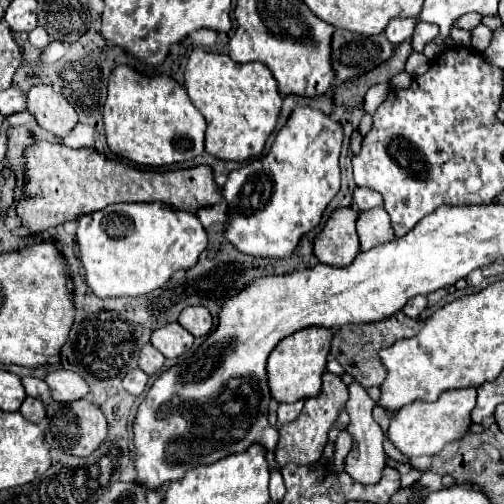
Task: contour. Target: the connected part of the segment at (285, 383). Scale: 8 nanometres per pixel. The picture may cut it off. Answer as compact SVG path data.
M300 330L298 334L292 334L290 338L284 338L278 342L278 346L272 350L268 358L268 388L272 400L278 404L282 402L296 402L310 398L318 394L322 388L322 374L326 368L326 358L328 358L328 348L330 348L330 338L332 332L328 330Z

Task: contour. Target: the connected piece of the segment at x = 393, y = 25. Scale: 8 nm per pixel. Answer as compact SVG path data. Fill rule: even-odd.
M394 18L390 20L390 24L386 26L386 38L390 38L390 42L394 42L394 46L400 46L404 40L408 40L414 32L416 26L416 18Z

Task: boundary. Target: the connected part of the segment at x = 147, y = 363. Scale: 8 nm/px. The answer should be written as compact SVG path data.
M146 344L142 350L140 350L140 356L138 356L138 366L148 374L156 374L162 370L162 364L164 364L164 356L152 346L152 344Z

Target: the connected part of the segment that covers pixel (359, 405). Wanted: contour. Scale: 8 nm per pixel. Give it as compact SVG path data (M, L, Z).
M354 380L350 386L350 398L346 402L346 412L350 417L350 423L347 431L352 434L352 450L346 458L346 472L360 484L368 486L368 484L376 484L380 478L382 478L382 470L386 466L386 454L382 450L382 440L384 440L384 434L382 434L382 428L378 426L378 423L373 418L374 400L366 394L366 390L362 388L362 384L358 380Z

